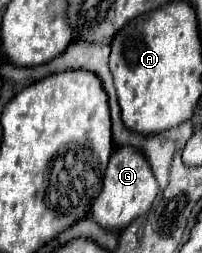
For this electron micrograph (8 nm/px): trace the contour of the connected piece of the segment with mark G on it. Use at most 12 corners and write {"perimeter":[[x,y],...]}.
{"perimeter":[[143,153],[111,155],[91,217],[123,231],[151,209],[159,183]]}

